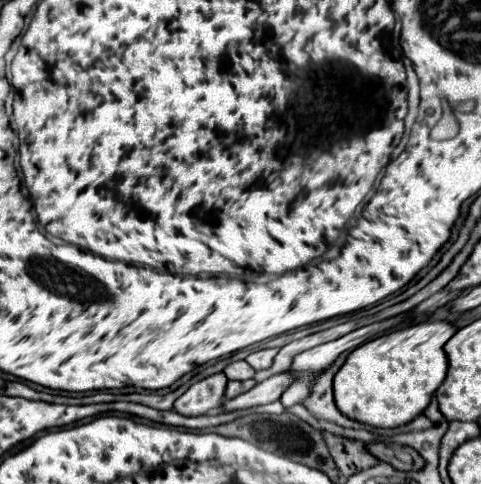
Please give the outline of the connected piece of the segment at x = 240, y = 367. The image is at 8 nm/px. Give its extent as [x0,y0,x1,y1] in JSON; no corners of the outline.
[223,360,255,380]

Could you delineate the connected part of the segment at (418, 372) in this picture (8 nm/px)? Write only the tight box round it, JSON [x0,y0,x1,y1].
[333,322,457,428]

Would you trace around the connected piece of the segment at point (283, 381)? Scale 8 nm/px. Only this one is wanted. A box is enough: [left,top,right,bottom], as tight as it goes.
[223,372,295,410]

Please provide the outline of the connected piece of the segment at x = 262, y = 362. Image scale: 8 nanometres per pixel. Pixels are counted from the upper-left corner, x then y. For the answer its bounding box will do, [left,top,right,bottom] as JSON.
[245,348,279,370]

